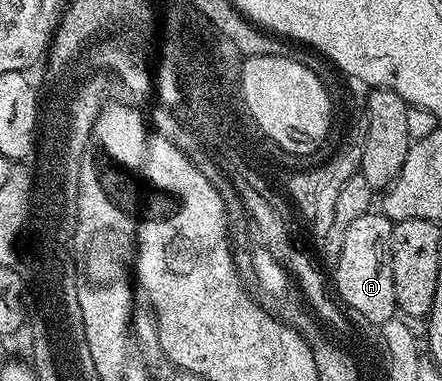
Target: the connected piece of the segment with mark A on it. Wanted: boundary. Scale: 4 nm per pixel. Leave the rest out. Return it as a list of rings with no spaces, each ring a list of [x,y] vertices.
[[[376,209],[357,217],[350,229],[346,229],[344,240],[338,248],[340,256],[336,259],[334,291],[339,302],[349,312],[357,311],[366,322],[376,325],[383,325],[398,315],[394,297],[394,269],[390,269],[392,224],[391,219]]]

